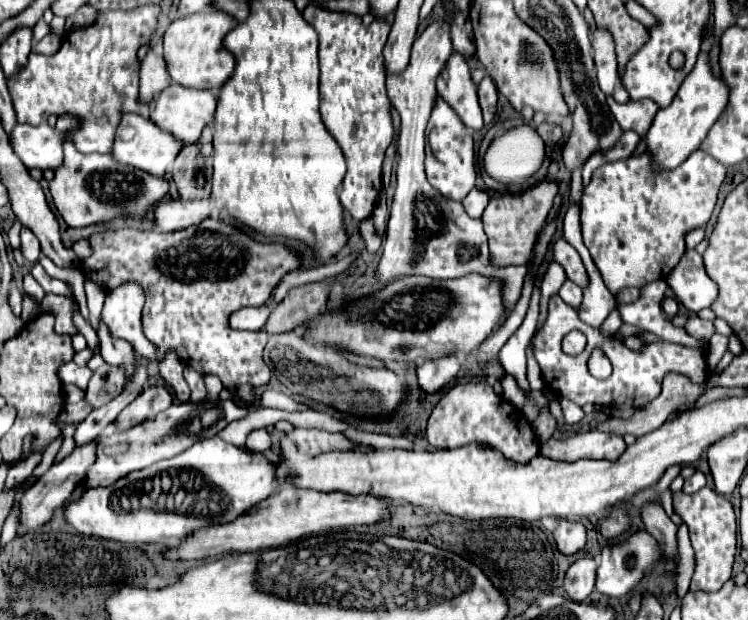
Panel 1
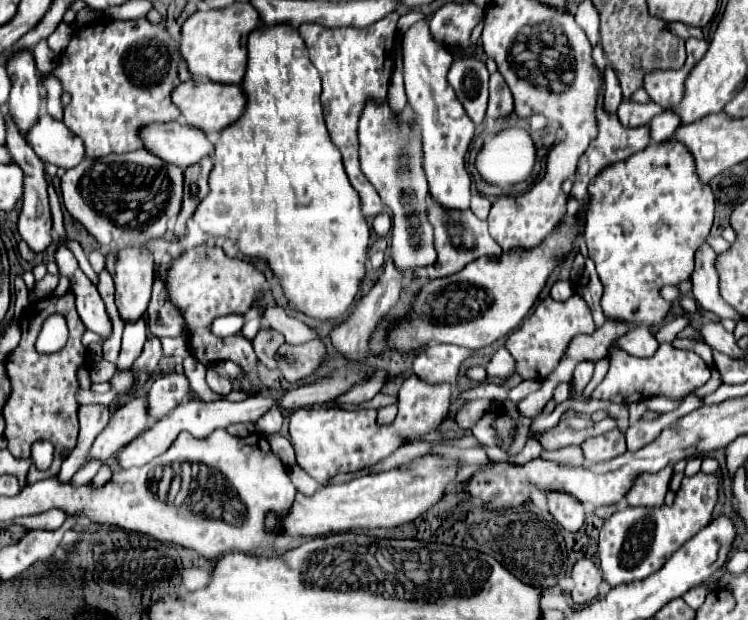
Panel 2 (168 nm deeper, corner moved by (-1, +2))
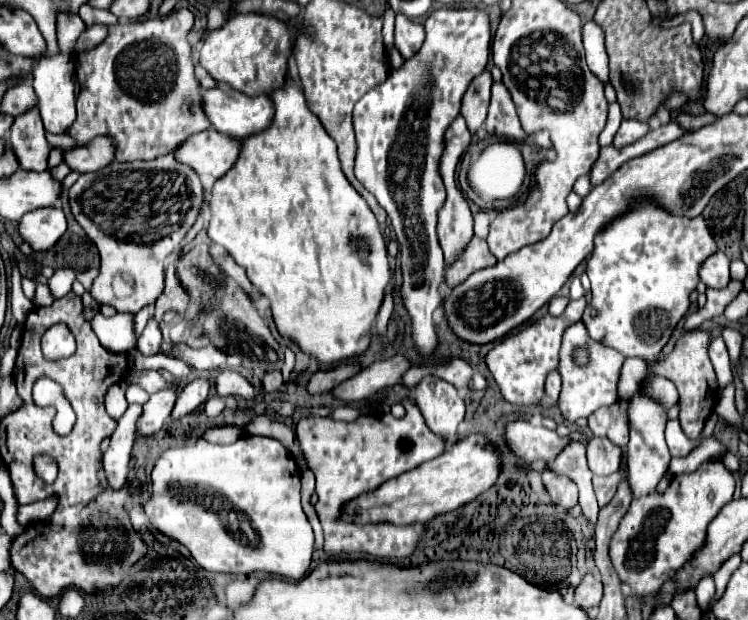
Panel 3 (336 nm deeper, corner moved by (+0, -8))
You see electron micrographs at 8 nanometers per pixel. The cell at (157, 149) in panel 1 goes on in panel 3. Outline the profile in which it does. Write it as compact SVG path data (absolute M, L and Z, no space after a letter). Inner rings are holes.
M209 129L191 135L173 153L179 163L191 167L197 175L213 175L219 179L233 167L239 155L239 141Z

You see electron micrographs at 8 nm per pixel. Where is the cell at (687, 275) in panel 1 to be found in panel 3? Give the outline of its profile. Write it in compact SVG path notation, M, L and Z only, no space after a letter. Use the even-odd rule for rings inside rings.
M717 251L711 257L707 257L699 269L701 281L711 289L723 289L731 281L729 277L729 259L725 253Z

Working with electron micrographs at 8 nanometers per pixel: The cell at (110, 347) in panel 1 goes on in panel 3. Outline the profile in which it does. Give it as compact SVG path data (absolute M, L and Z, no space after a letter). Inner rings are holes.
M83 293L83 317L85 321L93 321L93 317L99 313L99 303L95 303L95 299L89 293Z

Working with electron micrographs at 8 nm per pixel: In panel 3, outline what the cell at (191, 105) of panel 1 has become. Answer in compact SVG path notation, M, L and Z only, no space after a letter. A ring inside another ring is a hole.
M213 87L201 93L201 109L205 113L205 117L211 121L211 127L223 135L229 135L233 139L245 139L247 135L253 135L255 131L263 131L271 125L271 113L273 113L273 105L269 101L267 95L257 95L257 97L249 97L243 95L239 91L233 89L221 89L221 87Z

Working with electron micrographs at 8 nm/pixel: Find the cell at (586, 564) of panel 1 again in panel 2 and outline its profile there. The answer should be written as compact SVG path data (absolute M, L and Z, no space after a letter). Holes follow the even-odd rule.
M580 559L572 571L572 599L574 603L590 603L598 595L598 587L602 584L602 575L599 567L590 559Z

